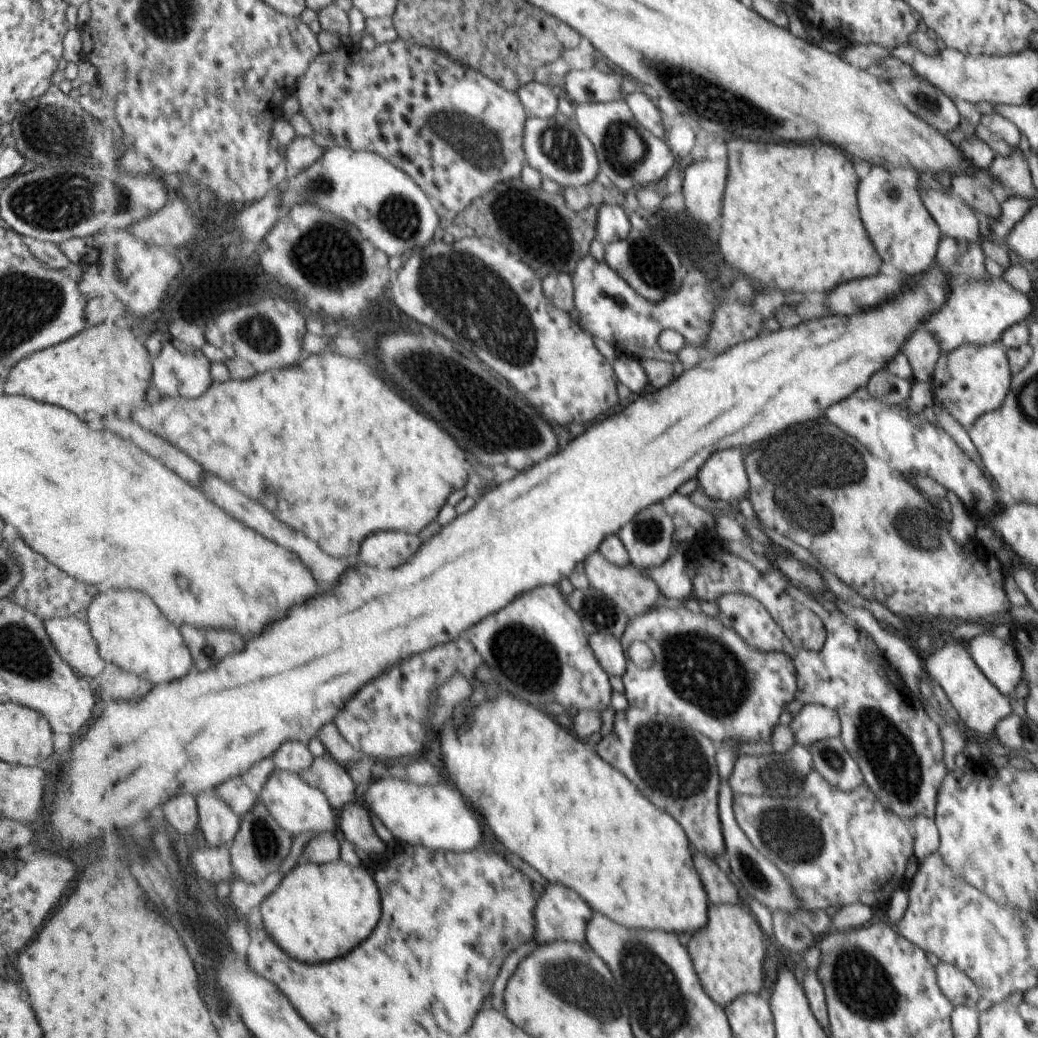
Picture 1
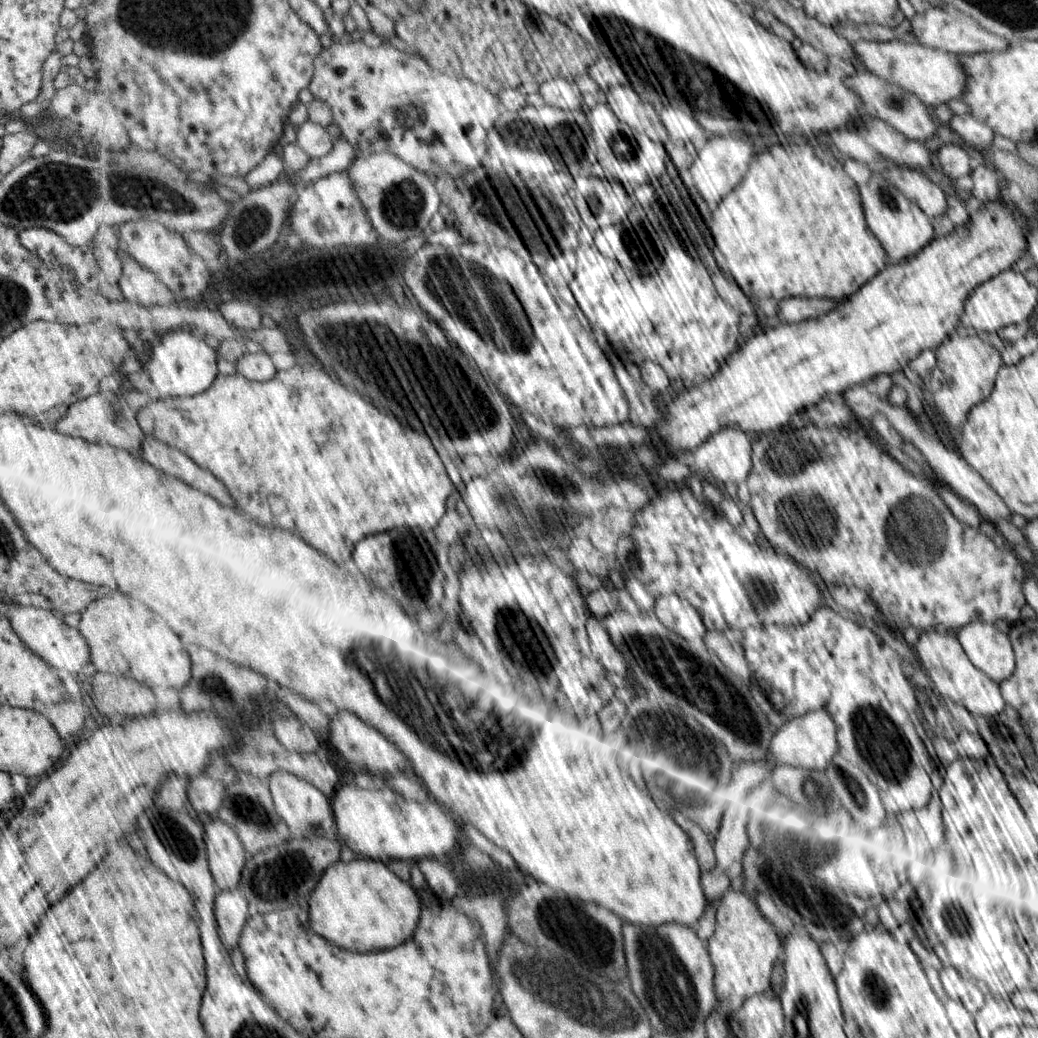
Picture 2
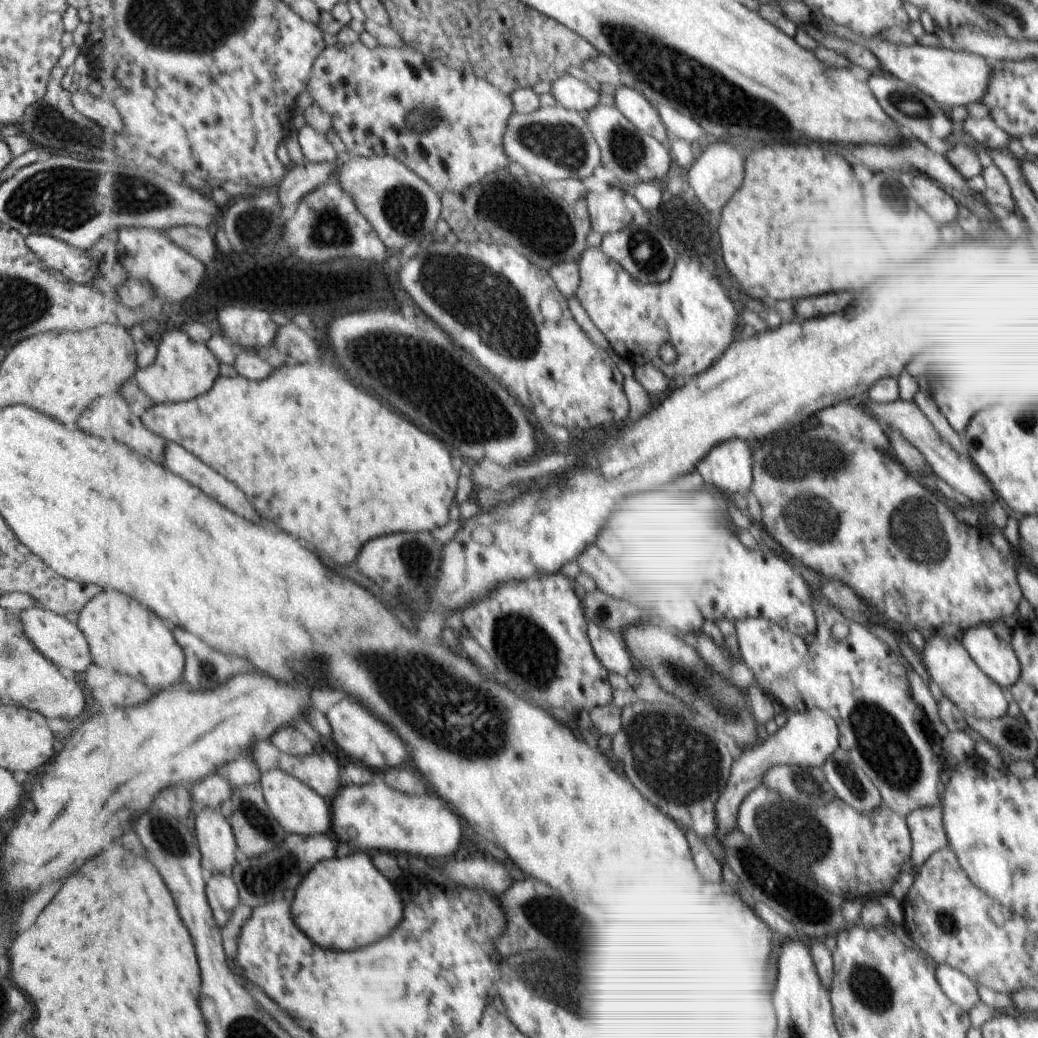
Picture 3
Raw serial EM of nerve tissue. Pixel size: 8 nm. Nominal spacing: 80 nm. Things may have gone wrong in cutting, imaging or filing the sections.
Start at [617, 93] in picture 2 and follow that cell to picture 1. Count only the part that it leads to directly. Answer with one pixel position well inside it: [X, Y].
[644, 106]

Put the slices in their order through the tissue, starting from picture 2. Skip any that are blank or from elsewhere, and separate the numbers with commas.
2, 3, 1

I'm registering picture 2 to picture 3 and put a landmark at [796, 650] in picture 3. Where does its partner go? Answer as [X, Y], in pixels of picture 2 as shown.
[791, 648]

